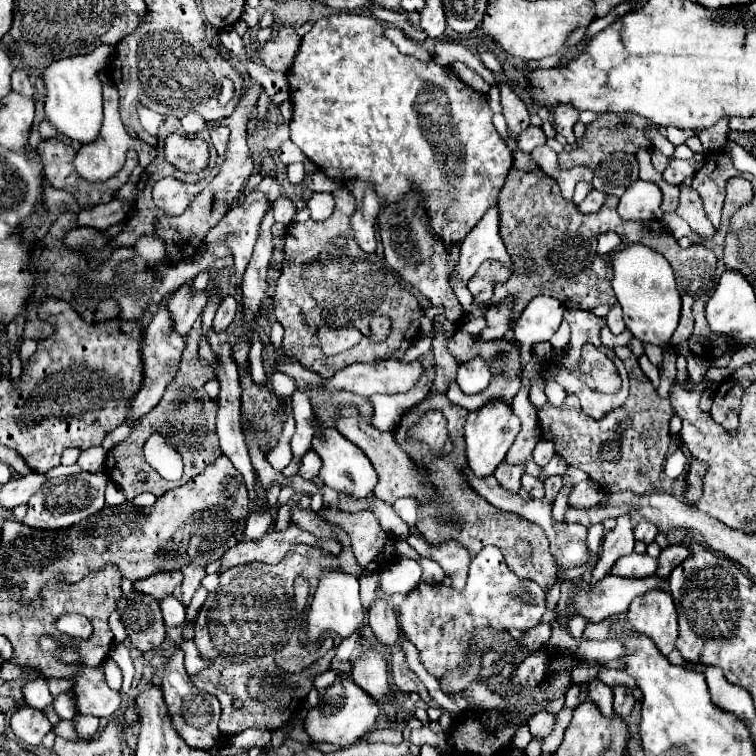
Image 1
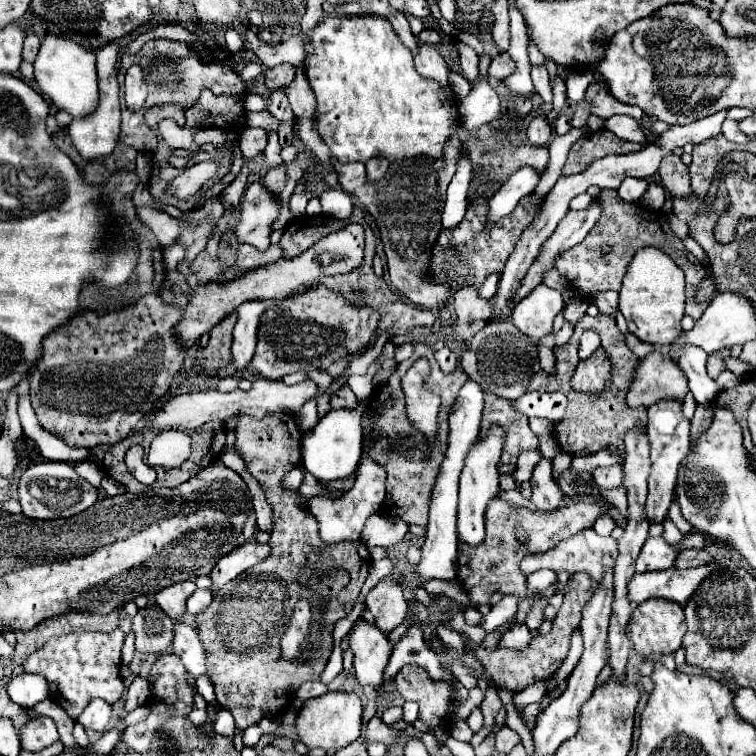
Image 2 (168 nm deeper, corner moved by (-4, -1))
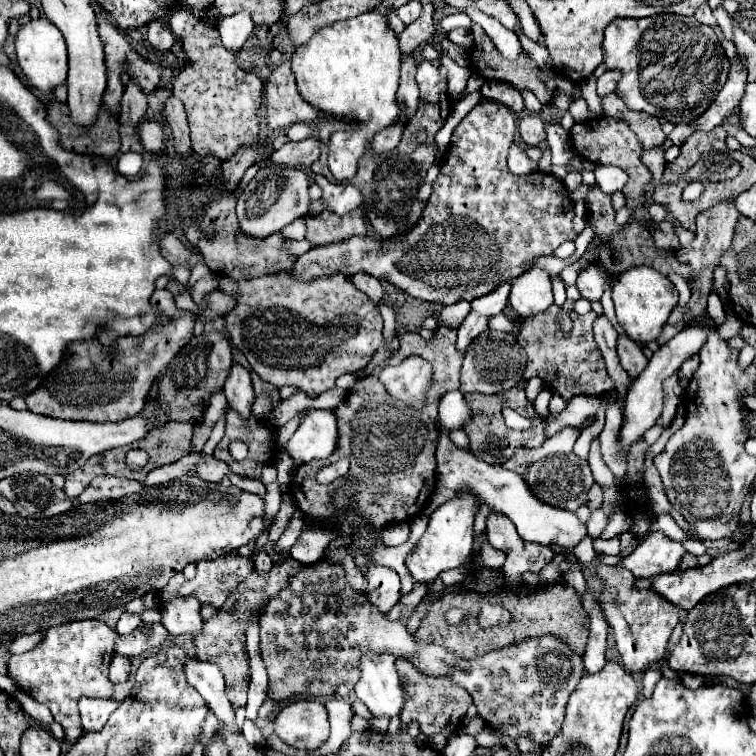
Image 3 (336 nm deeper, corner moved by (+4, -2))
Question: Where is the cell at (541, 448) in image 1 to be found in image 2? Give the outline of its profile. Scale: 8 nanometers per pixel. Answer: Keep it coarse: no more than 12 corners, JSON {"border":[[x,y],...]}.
{"border":[[551,460],[538,462],[531,476],[531,502],[537,512],[565,504],[551,478]]}

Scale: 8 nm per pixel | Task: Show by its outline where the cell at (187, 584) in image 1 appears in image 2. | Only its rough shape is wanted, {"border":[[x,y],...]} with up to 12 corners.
{"border":[[195,590],[187,600],[187,610],[193,616],[211,604],[213,592]]}

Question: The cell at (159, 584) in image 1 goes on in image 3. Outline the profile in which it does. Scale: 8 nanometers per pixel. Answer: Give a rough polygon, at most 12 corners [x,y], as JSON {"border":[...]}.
{"border":[[195,597],[161,605],[161,623],[171,635],[203,629]]}

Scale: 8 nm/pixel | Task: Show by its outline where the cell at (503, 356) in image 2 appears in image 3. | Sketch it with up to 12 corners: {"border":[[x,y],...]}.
{"border":[[485,331],[465,351],[461,393],[523,383],[527,353],[513,333]]}

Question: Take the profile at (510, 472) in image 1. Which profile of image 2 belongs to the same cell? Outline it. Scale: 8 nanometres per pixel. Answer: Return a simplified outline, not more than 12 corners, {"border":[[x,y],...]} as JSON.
{"border":[[485,394],[479,436],[505,432],[499,470],[511,474],[521,450],[539,448],[527,416]]}

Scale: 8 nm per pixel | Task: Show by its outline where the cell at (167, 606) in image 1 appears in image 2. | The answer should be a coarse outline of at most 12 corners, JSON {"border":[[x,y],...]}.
{"border":[[175,622],[173,652],[193,678],[207,676],[205,650],[189,624]]}

